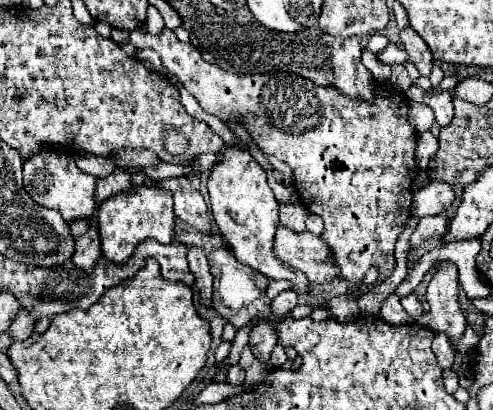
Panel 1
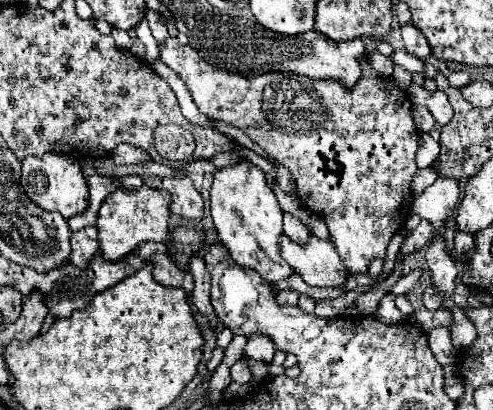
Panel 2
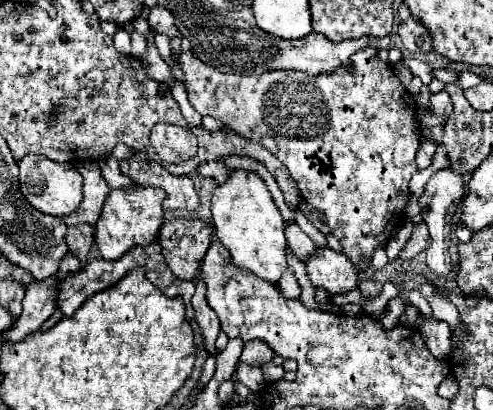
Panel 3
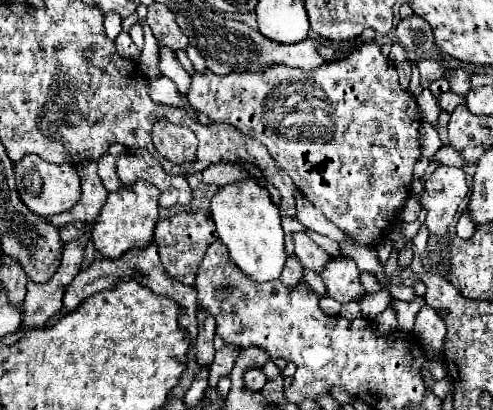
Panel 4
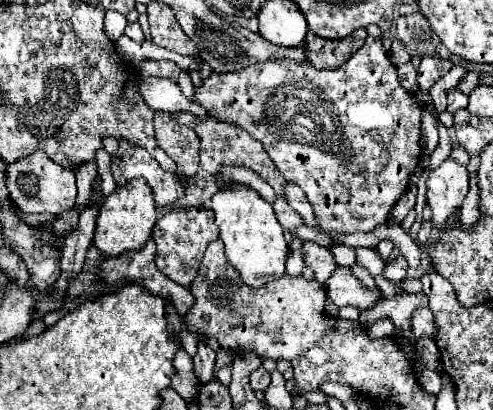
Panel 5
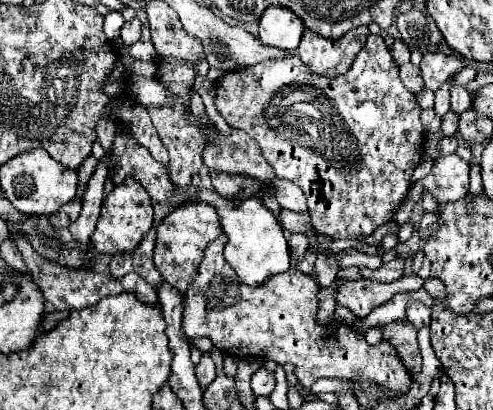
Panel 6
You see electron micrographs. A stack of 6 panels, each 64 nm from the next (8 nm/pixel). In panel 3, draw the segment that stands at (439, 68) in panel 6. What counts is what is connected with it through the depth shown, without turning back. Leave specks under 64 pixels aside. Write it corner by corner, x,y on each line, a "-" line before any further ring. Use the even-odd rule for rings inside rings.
404,58
404,62
408,62
408,68
416,74
416,76
420,76
420,80
428,86
432,80
434,80
434,74
432,74
432,66
430,64
426,64
426,62
422,62
422,60
416,60
416,58

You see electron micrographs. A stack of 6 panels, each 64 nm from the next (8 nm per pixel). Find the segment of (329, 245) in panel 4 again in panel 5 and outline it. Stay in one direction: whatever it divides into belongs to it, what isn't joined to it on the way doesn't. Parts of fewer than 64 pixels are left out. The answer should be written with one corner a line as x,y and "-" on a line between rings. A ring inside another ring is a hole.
338,244
332,248
332,254
334,254
338,266
354,266
356,264
356,250
352,250
350,246

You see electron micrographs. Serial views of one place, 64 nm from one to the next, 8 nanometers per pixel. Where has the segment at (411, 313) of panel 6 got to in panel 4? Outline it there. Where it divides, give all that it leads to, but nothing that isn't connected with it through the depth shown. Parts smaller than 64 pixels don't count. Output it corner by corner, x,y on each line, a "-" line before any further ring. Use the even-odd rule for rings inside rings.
422,306
416,322
414,322
414,334
418,338
420,344
428,344
432,346
438,354
442,354
442,346
444,346
444,332
446,332
446,324
444,320
428,306

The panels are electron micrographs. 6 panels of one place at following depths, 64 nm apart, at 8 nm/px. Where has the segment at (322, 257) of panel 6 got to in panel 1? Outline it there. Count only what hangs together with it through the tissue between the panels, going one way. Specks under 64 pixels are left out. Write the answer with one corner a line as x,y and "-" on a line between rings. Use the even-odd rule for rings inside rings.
294,204
294,206
282,206
280,208
280,222
282,226
294,230
294,232
304,232
306,230
306,208
302,204

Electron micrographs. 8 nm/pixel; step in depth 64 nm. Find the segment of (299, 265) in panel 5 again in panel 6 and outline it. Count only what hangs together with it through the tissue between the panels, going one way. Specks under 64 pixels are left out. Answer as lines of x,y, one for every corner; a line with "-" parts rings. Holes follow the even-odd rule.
292,232
290,238
290,252
292,252
292,268
296,268
296,262
304,256
306,248
308,248
308,236
304,232

